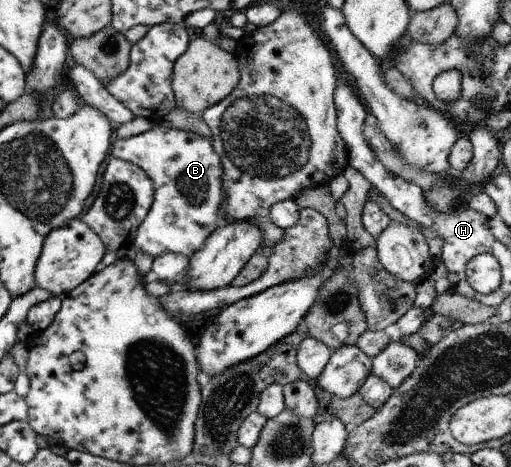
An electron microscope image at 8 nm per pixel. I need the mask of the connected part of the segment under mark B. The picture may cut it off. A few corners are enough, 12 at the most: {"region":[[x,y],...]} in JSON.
{"region":[[159,123],[116,140],[154,203],[136,250],[191,258],[222,218],[211,139]]}

